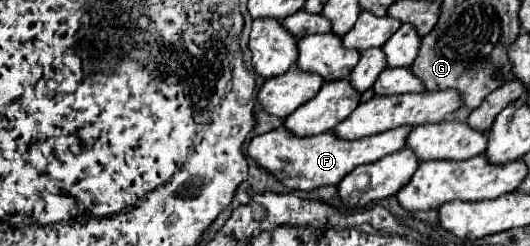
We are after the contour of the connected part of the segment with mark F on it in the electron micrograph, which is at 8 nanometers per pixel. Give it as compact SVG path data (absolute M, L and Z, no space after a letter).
M279 127L269 133L253 137L247 145L247 155L261 169L265 169L277 181L281 181L287 189L313 191L317 187L337 185L357 165L373 163L399 151L401 145L405 145L405 133L409 133L409 129L393 129L393 133L379 133L357 141L341 141L333 135L333 131L313 137L295 137L287 129Z

